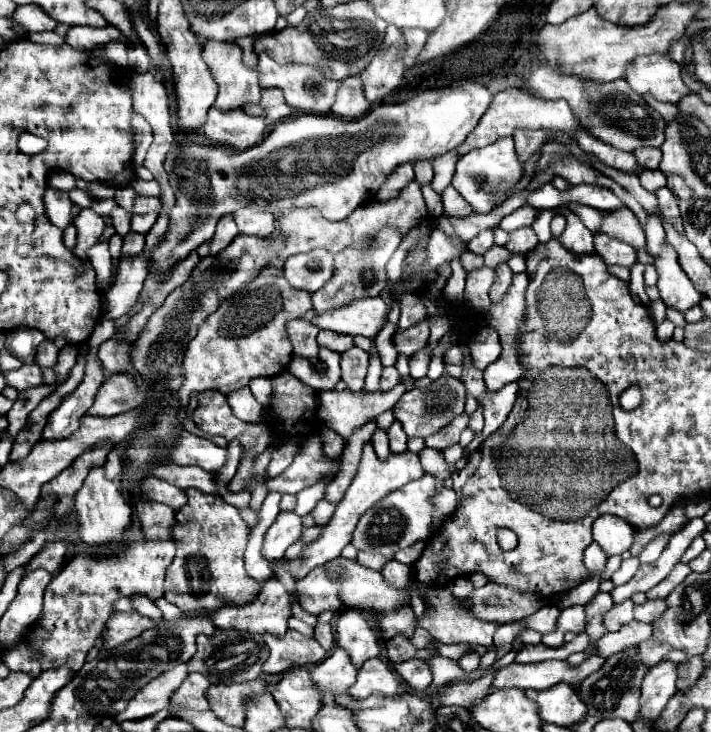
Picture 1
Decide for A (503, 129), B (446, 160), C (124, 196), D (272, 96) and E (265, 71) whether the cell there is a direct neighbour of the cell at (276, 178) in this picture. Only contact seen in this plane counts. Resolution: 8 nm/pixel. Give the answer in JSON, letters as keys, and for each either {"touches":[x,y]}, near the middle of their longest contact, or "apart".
{"A":{"touches":[477,124]},"B":{"touches":[442,154]},"C":"apart","D":{"touches":[283,118]},"E":{"touches":[312,113]}}

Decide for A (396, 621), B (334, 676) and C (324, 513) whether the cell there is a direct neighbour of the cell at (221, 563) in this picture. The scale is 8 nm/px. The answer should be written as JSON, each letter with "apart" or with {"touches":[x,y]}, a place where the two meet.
{"A":"apart","B":"apart","C":"apart"}

